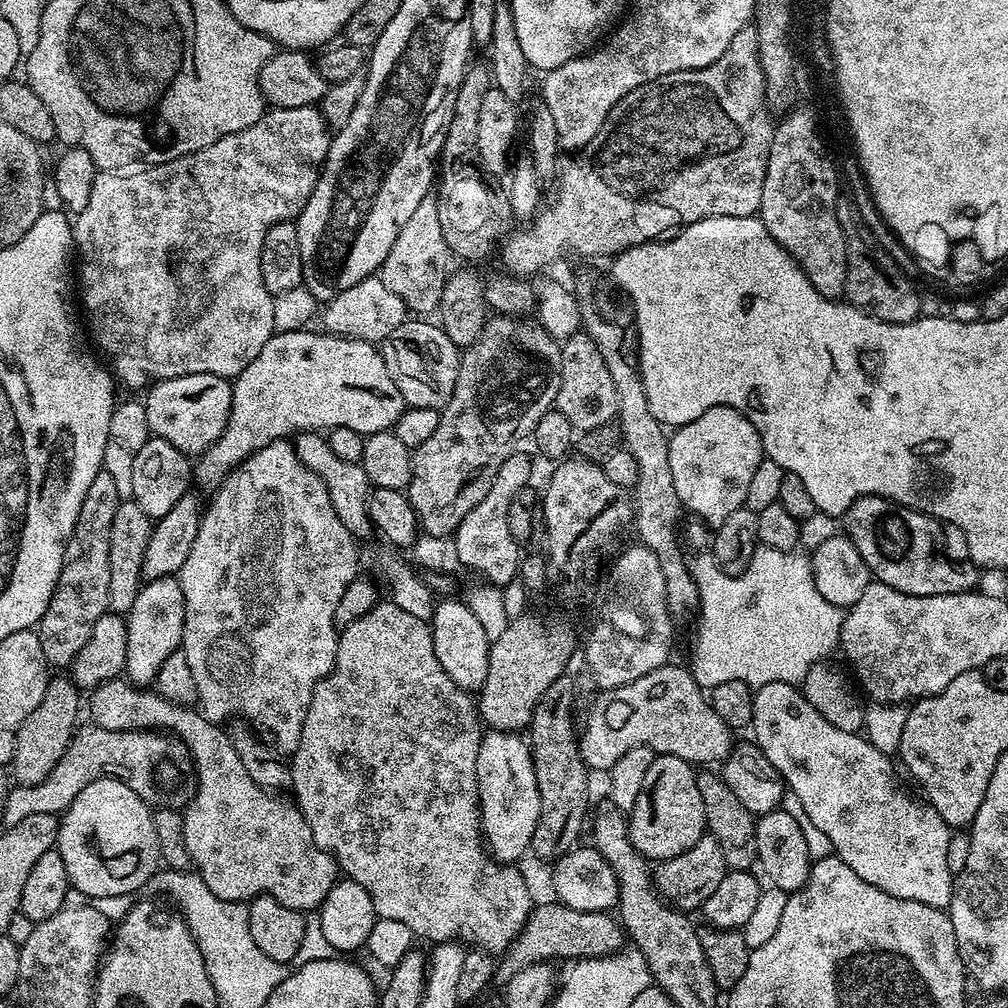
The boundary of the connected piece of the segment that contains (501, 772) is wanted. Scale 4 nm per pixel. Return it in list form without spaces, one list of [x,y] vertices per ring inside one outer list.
[[[488,730],[481,735],[476,781],[480,799],[480,826],[486,847],[501,862],[516,862],[532,847],[534,826],[538,826],[540,795],[534,774],[532,750],[527,739],[516,732]]]

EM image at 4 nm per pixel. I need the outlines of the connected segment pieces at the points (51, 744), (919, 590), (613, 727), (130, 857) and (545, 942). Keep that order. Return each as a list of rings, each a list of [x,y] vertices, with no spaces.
[[[56,674],[49,679],[46,694],[42,694],[42,702],[34,706],[33,712],[26,717],[26,722],[22,722],[16,735],[10,772],[17,785],[42,782],[50,774],[50,770],[58,766],[62,754],[66,754],[73,736],[78,731],[76,715],[80,712],[80,696],[81,689],[77,688],[67,675]]]
[[[859,496],[842,517],[843,531],[854,542],[879,583],[911,596],[941,596],[971,592],[976,580],[968,572],[955,568],[940,553],[941,525],[925,512],[907,508],[881,496]]]
[[[674,662],[634,679],[629,684],[608,691],[601,691],[588,712],[588,721],[578,736],[580,756],[589,769],[607,773],[626,754],[626,750],[646,746],[662,756],[677,756],[693,766],[716,766],[724,761],[734,747],[733,729],[728,727],[718,714],[714,714],[709,697],[705,695],[700,683],[692,676],[687,667],[679,668]]]
[[[112,776],[90,782],[62,813],[55,847],[65,863],[69,885],[84,896],[126,896],[143,889],[161,863],[154,838],[153,809],[130,786]]]
[[[559,902],[537,903],[514,942],[497,961],[493,981],[498,984],[503,983],[506,977],[518,974],[519,971],[534,963],[545,963],[555,960],[554,958],[577,960],[609,956],[619,951],[625,940],[623,927],[609,913],[576,911]]]

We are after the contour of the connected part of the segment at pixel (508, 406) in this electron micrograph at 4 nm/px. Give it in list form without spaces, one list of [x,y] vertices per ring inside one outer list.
[[[496,314],[485,319],[484,329],[469,348],[463,349],[452,396],[440,412],[434,434],[412,454],[412,477],[406,497],[429,537],[451,537],[456,527],[486,498],[502,462],[517,451],[519,440],[533,435],[538,422],[556,403],[560,385],[560,344],[539,323],[515,324],[515,319]]]

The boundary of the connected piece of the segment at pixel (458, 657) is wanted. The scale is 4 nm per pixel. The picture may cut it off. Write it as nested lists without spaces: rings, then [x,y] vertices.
[[[444,598],[437,603],[430,621],[434,654],[438,654],[438,662],[442,662],[442,670],[450,674],[454,686],[466,693],[476,694],[486,682],[486,670],[490,666],[490,635],[463,599],[448,599],[452,598]]]

